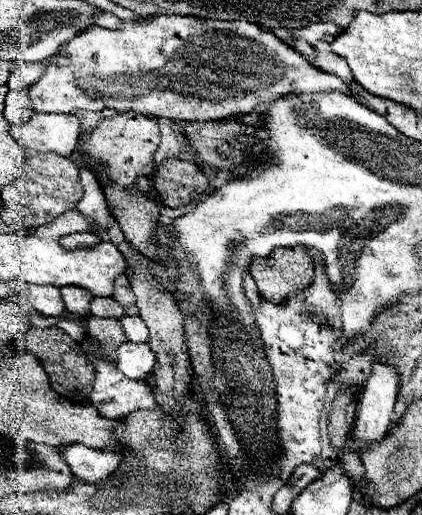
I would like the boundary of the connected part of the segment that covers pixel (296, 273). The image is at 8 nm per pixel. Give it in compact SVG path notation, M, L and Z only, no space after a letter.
M298 245L292 249L274 249L268 259L254 259L250 273L264 299L284 303L308 287L314 263L304 247Z

